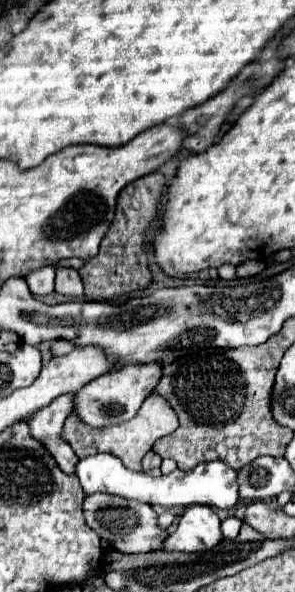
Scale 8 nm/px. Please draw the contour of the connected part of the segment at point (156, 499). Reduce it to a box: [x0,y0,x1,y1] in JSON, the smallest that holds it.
[75,453,239,509]

